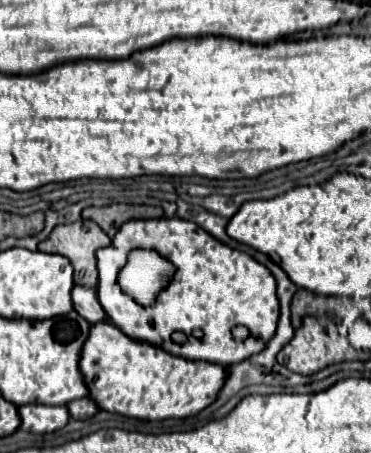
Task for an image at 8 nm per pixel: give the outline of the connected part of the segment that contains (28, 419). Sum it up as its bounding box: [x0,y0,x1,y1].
[20,404,70,434]

